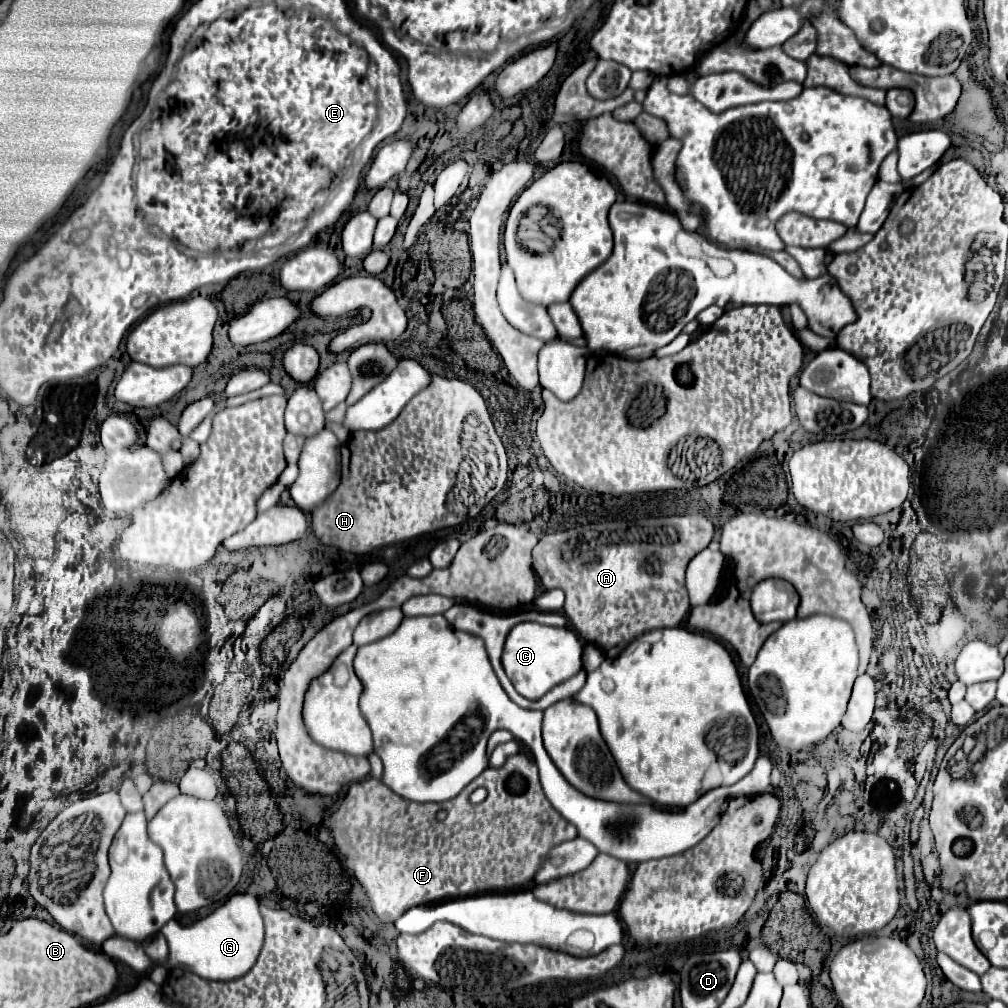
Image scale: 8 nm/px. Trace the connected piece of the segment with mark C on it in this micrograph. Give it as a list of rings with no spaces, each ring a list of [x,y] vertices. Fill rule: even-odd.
[[[521,623],[509,633],[503,649],[503,667],[519,695],[527,699],[541,699],[549,689],[571,679],[577,675],[577,671],[583,669],[581,649],[583,643],[573,629],[549,627],[541,623]]]

